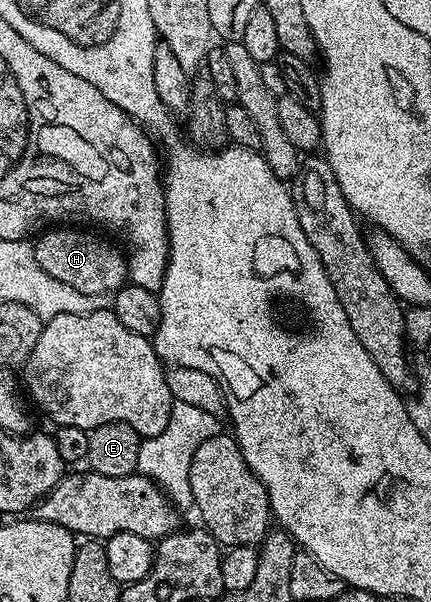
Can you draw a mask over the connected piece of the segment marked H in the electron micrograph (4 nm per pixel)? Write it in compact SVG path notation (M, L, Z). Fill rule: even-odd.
M55 226L44 231L42 233L44 236L39 241L34 241L33 244L37 266L41 266L41 270L45 270L45 274L49 274L49 278L57 278L57 282L65 282L67 285L73 286L73 290L81 290L81 294L101 294L102 292L114 294L129 280L126 255L110 239L102 240L101 237L94 236L91 232L78 232L75 228L78 227Z

